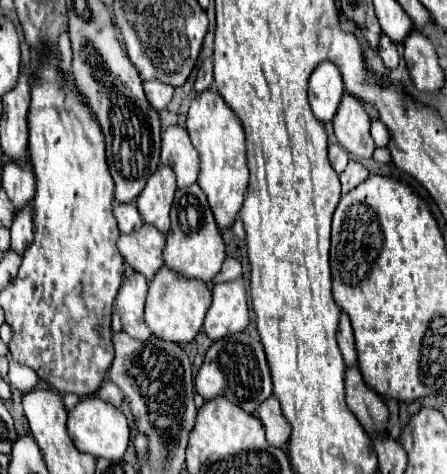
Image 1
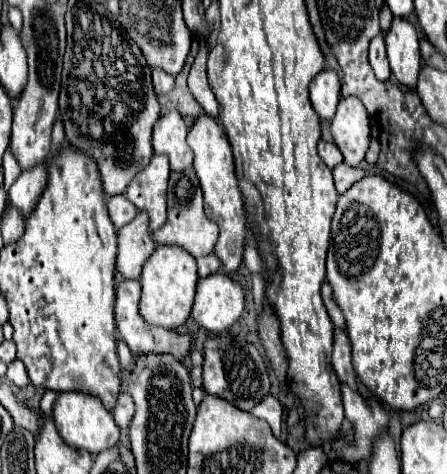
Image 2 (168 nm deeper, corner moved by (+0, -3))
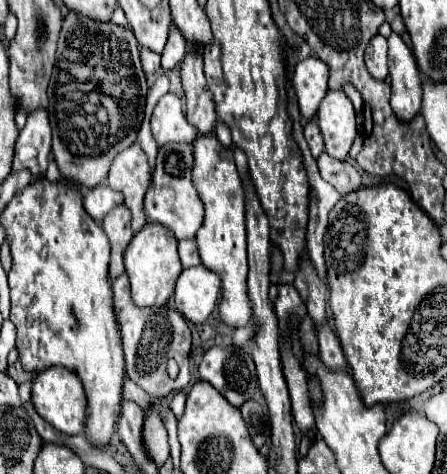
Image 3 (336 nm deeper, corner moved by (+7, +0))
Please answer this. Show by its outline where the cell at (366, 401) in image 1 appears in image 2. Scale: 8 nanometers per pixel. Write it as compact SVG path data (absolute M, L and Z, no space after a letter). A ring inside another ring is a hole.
M334 328L334 350L332 350L332 366L334 372L338 374L338 378L350 384L352 390L358 390L356 386L356 374L352 370L352 362L350 362L350 340L346 336L344 330Z

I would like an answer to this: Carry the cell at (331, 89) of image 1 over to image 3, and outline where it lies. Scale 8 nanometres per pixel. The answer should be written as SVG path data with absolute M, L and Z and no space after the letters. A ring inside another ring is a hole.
M307 57L297 63L293 71L293 89L297 95L299 111L305 119L313 119L325 97L329 81L329 67L315 57Z

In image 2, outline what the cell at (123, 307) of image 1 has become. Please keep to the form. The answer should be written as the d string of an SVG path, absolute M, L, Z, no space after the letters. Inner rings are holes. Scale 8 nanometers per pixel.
M124 280L116 288L116 326L122 336L122 340L128 344L130 352L136 354L172 354L174 358L184 360L186 354L190 354L194 346L194 338L190 332L178 334L178 330L164 330L158 326L152 326L144 322L144 318L138 314L138 280Z

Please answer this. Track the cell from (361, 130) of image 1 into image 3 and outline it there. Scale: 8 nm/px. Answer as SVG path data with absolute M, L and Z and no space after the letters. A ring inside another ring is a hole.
M329 91L317 111L317 125L325 139L325 151L345 161L357 135L357 121L351 99L345 91Z

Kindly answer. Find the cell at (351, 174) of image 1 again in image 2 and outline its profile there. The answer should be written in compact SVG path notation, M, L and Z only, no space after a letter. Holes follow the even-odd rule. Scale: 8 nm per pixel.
M342 162L340 166L336 166L336 168L332 170L332 176L334 176L336 192L338 192L338 194L344 194L352 184L360 182L360 180L366 176L366 172L364 172L362 168L352 168L352 166L348 166L348 164Z

